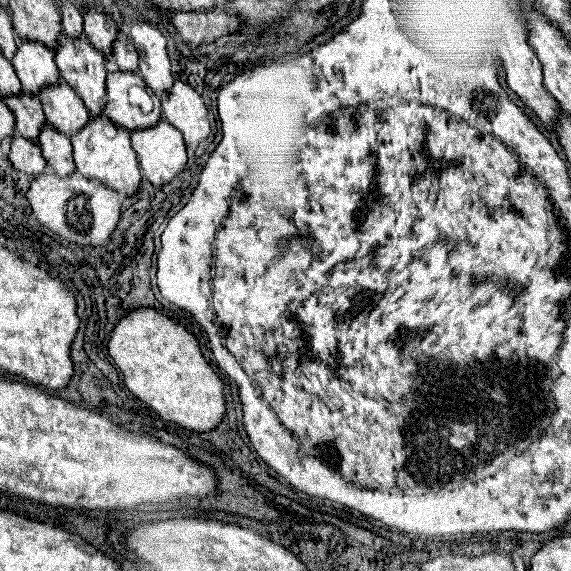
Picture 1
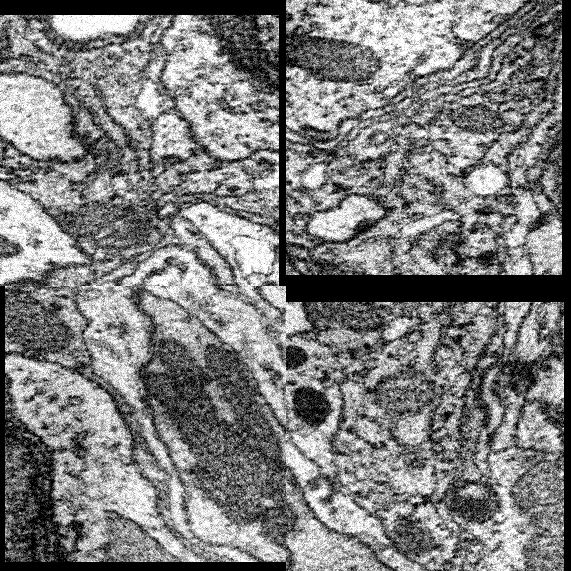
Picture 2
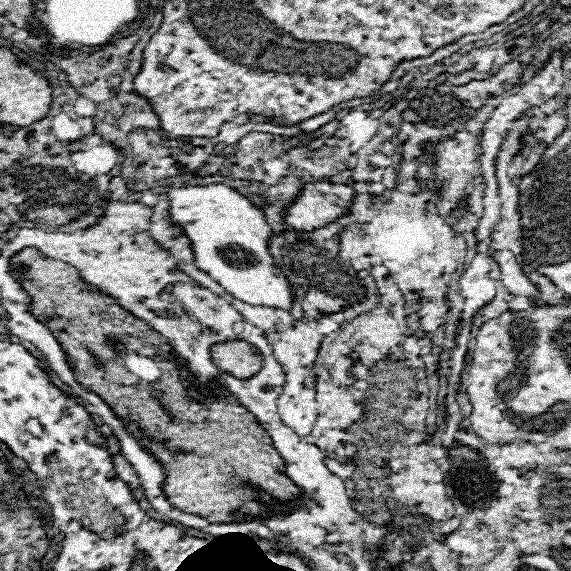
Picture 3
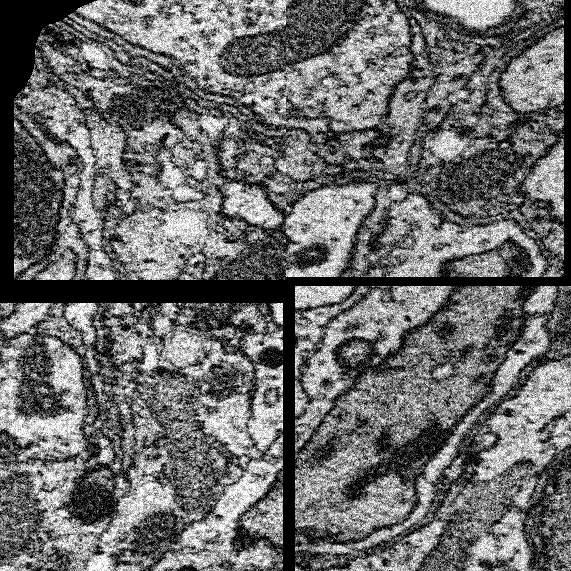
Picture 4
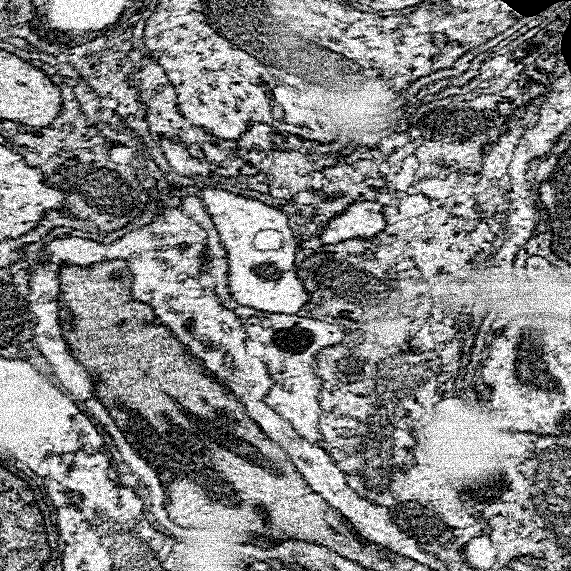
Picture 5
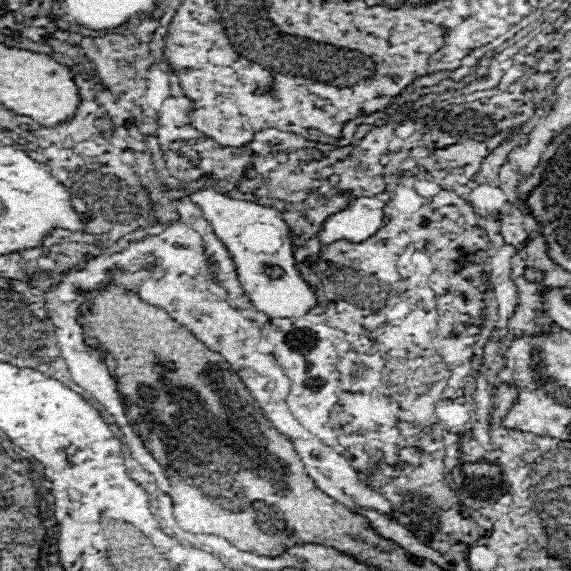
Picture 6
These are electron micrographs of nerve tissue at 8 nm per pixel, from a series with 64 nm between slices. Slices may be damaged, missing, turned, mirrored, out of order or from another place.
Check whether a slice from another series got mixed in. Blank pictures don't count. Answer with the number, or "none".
1

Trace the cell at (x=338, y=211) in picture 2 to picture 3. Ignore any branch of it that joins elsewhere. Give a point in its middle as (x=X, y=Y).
(x=319, y=204)

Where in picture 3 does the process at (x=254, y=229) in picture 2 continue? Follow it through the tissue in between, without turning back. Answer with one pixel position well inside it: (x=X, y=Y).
(x=227, y=232)

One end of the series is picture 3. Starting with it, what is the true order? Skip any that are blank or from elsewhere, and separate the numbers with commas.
3, 4, 5, 6, 2

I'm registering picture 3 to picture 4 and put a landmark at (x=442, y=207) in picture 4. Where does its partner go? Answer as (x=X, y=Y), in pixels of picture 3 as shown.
(x=102, y=221)

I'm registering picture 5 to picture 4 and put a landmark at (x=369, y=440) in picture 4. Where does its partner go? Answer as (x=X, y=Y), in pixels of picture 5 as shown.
(x=197, y=438)

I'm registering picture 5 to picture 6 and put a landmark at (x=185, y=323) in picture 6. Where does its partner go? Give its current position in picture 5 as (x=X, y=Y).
(x=173, y=320)

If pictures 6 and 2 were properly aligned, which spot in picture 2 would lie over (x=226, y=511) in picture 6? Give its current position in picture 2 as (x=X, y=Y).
(x=239, y=518)

